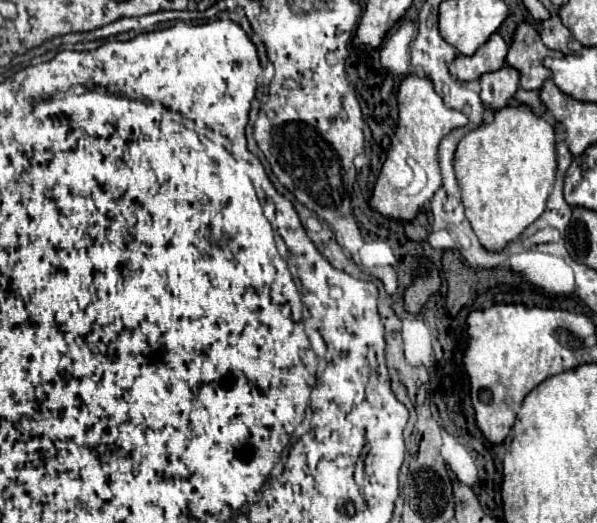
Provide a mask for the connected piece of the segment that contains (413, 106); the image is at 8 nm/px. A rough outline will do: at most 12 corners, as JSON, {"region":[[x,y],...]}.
{"region":[[407,75],[369,205],[411,223],[443,185],[439,143],[469,119]]}

